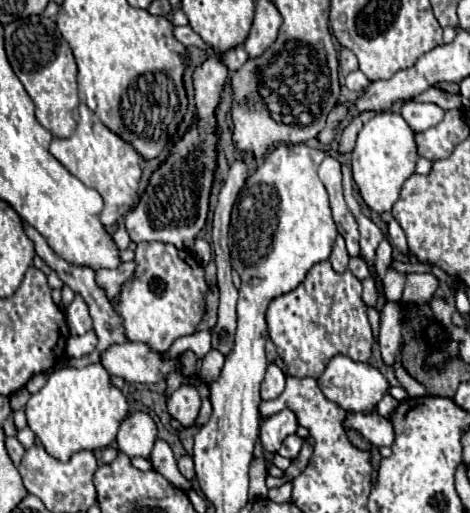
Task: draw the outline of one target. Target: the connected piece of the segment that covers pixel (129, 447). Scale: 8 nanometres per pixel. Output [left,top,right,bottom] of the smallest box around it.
[116,411,158,459]

